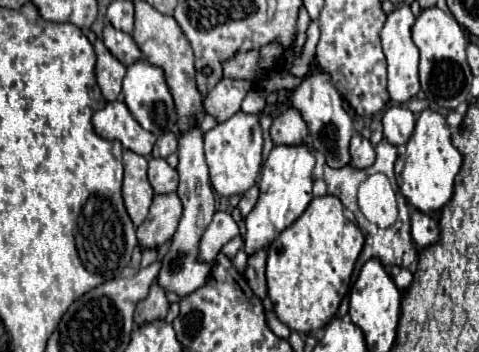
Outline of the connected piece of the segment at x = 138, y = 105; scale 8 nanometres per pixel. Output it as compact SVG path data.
M140 59L136 63L132 63L126 71L126 77L124 77L124 103L126 107L130 109L130 113L134 115L134 119L150 133L154 135L162 135L164 131L174 131L176 129L176 121L178 121L178 115L176 115L176 109L174 109L174 101L172 101L172 95L170 95L170 89L166 85L166 77L164 77L164 71L156 65L152 65L150 61L146 59Z

